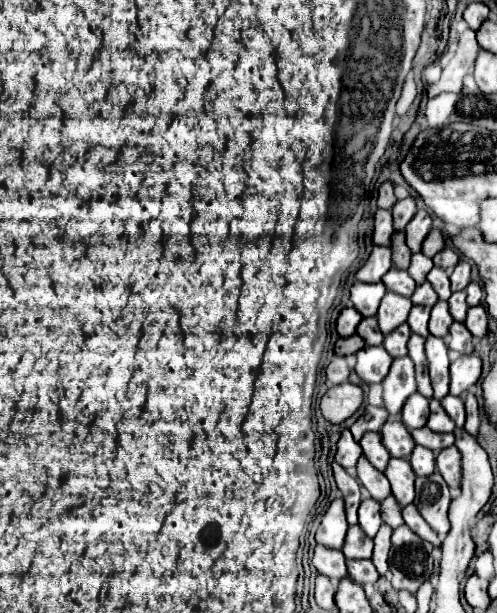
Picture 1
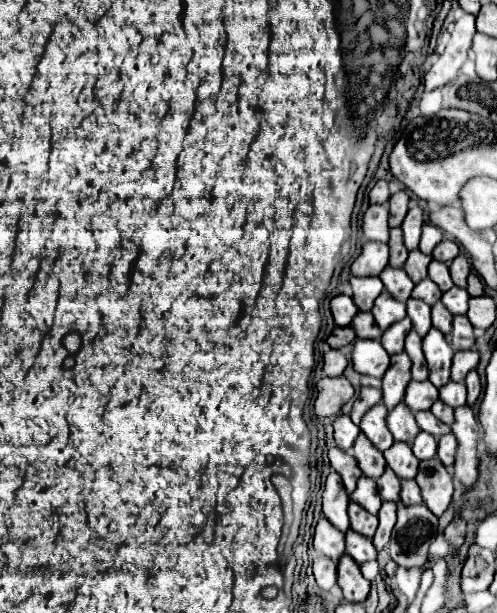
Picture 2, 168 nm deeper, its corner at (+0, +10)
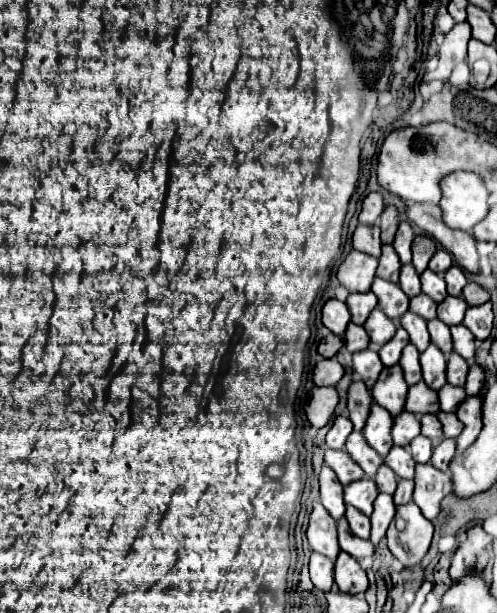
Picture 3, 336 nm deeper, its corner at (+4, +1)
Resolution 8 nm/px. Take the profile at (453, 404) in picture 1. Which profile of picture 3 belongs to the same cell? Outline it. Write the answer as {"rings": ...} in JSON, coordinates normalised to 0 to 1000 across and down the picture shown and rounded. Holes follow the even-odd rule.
{"rings":[[[893,628],[893,631],[881,638],[881,648],[885,648],[885,664],[889,664],[889,670],[918,674],[922,661],[938,651],[938,638],[934,638],[934,631]]]}

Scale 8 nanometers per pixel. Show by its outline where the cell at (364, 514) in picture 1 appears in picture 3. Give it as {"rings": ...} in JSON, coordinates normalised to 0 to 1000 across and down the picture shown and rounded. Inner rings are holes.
{"rings":[[[720,781],[692,794],[692,814],[700,824],[720,827],[732,840],[748,837],[748,821],[761,808],[761,794],[748,781]]]}

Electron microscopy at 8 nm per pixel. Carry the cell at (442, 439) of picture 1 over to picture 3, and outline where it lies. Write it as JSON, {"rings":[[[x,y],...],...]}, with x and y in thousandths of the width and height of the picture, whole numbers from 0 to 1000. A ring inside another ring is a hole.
{"rings":[[[873,674],[853,677],[845,687],[849,687],[849,710],[865,713],[873,723],[885,723],[885,719],[893,716],[893,706],[889,706],[889,690],[885,690],[885,684],[881,684]]]}

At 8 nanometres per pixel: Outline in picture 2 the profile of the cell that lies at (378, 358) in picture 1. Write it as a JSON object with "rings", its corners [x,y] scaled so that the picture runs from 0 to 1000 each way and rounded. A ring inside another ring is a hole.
{"rings":[[[720,551],[712,558],[712,574],[708,574],[708,597],[716,607],[769,617],[773,607],[785,597],[785,581],[765,561],[765,555],[728,555]]]}

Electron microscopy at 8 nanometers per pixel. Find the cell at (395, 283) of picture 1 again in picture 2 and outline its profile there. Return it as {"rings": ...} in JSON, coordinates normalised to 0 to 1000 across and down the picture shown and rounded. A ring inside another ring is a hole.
{"rings":[[[777,434],[765,444],[765,457],[773,460],[773,470],[805,493],[817,493],[825,486],[825,476],[833,470],[833,460],[825,457],[825,450],[817,447],[813,437],[793,437],[793,434]]]}

